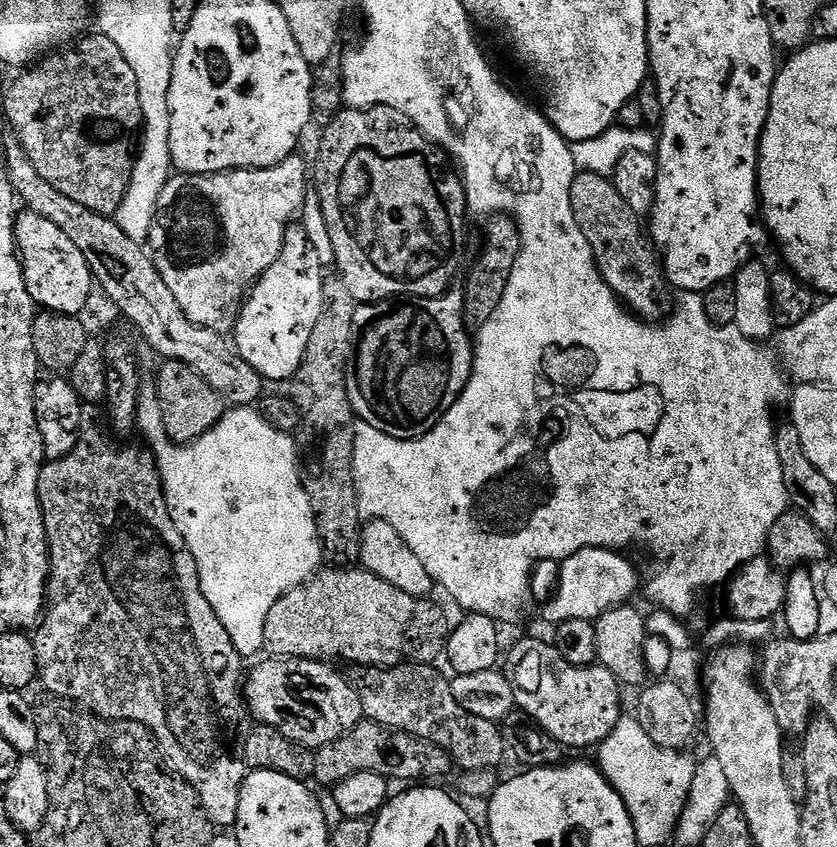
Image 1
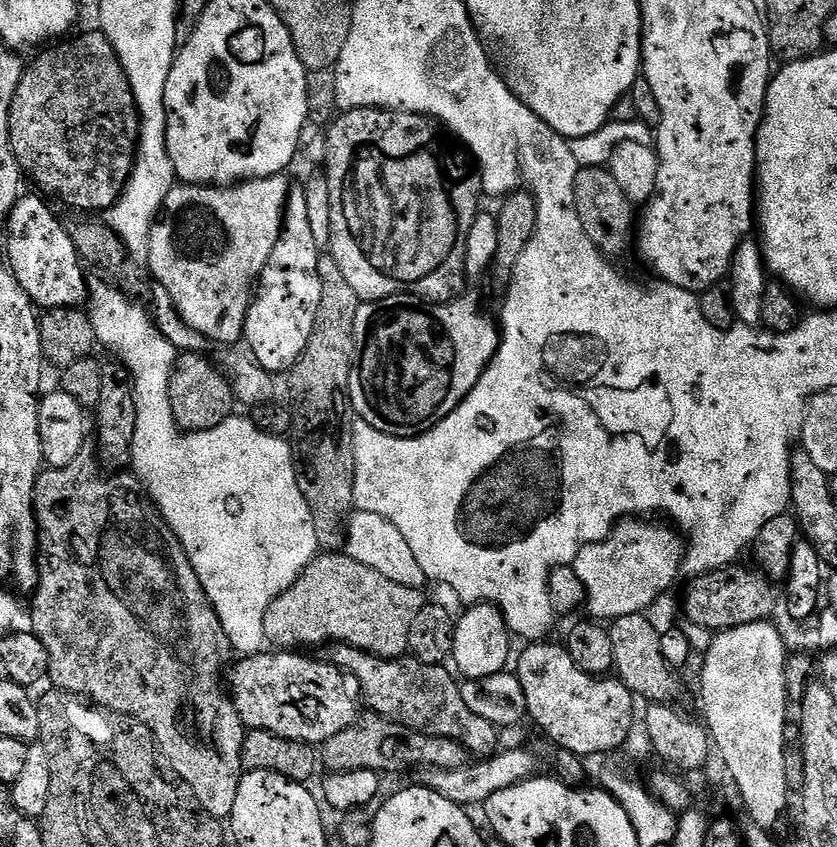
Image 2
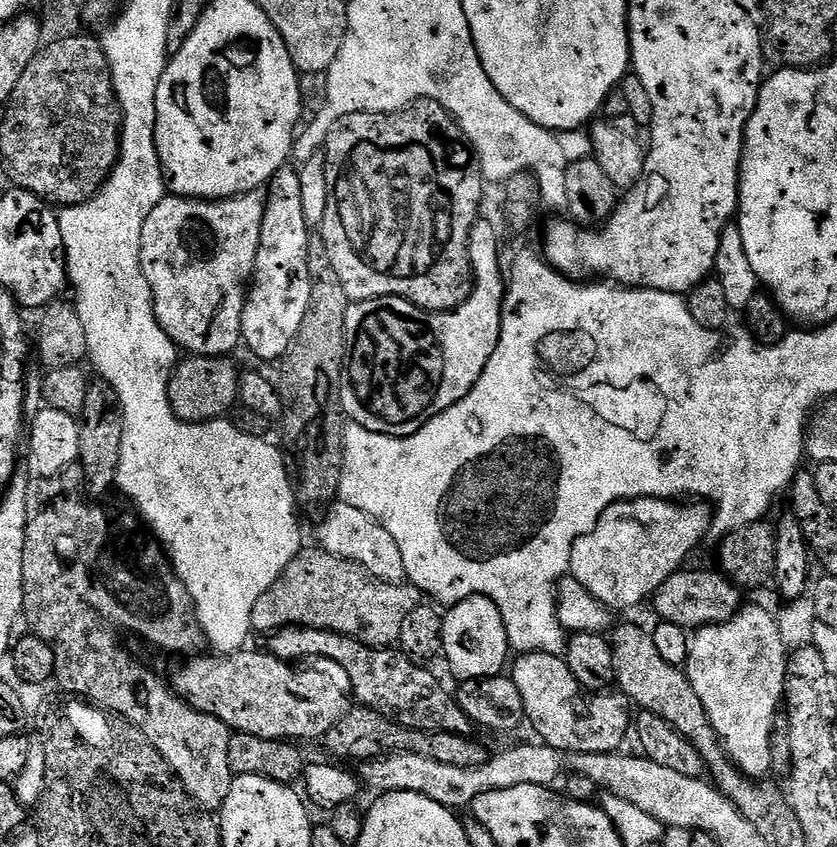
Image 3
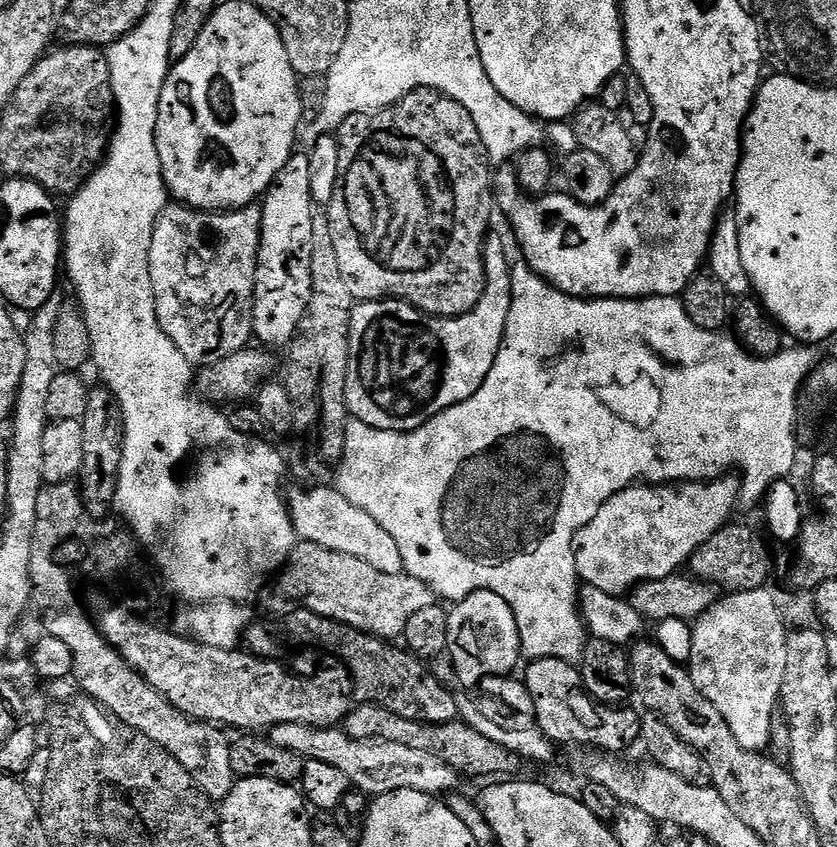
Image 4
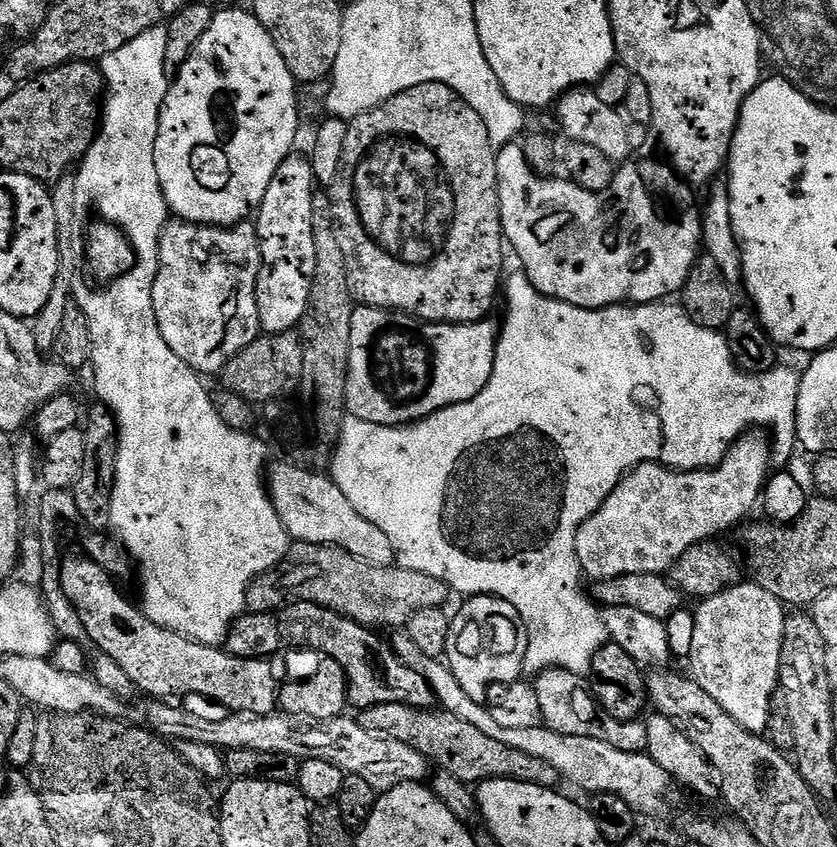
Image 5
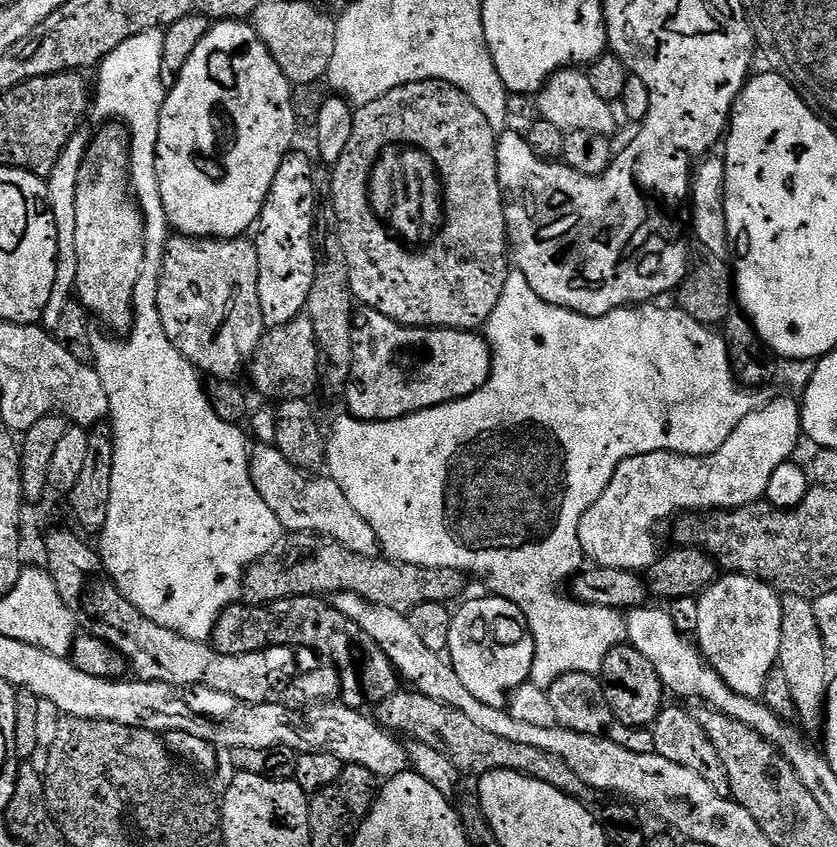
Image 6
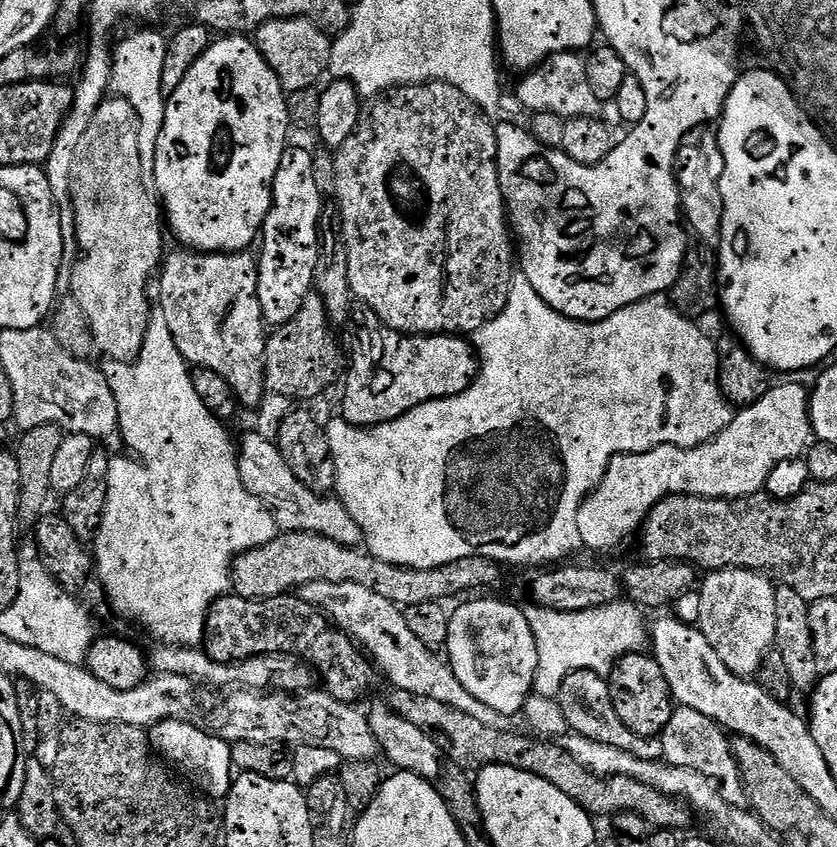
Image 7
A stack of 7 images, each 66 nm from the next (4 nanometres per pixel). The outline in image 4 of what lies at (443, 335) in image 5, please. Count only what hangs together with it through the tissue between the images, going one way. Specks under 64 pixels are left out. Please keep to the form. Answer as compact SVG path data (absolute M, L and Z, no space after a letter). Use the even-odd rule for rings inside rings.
M495 234L489 235L486 240L484 249L484 267L486 269L486 283L484 285L484 293L478 302L478 306L474 306L466 314L461 316L430 316L426 312L421 312L412 304L408 304L404 300L393 300L385 298L383 300L365 300L357 303L352 309L352 321L350 322L350 350L354 361L354 371L351 373L348 381L348 393L346 394L346 406L349 413L355 419L366 422L366 426L377 428L378 430L390 430L391 432L412 432L415 428L420 428L426 422L430 422L438 414L442 414L448 408L452 408L456 404L466 402L480 387L486 382L486 378L490 374L490 370L496 361L496 355L500 349L500 344L504 340L504 331L506 330L506 322L510 314L510 306L512 305L512 270L513 265L508 264L508 260L504 257L504 248L500 245L500 240Z

